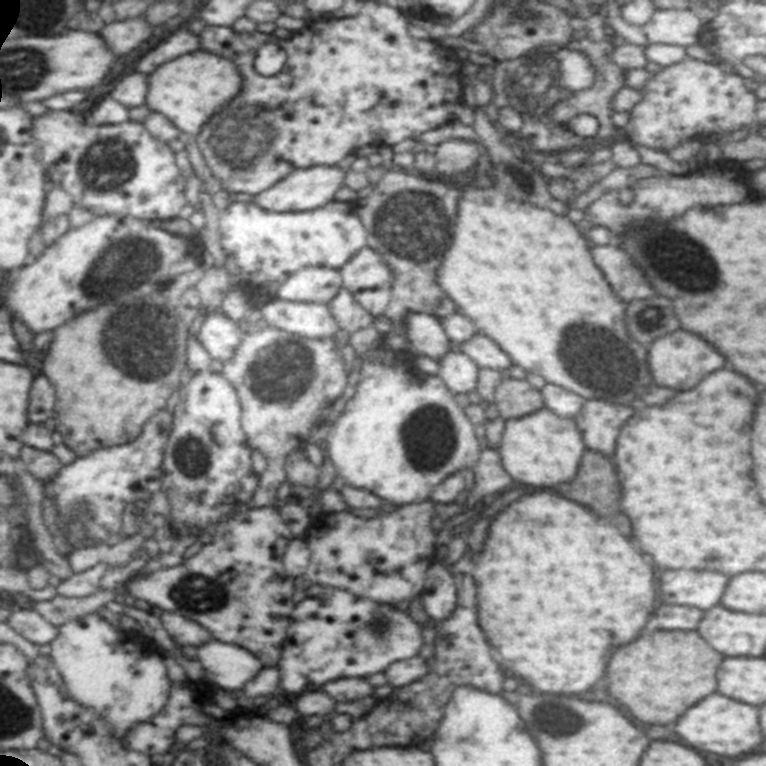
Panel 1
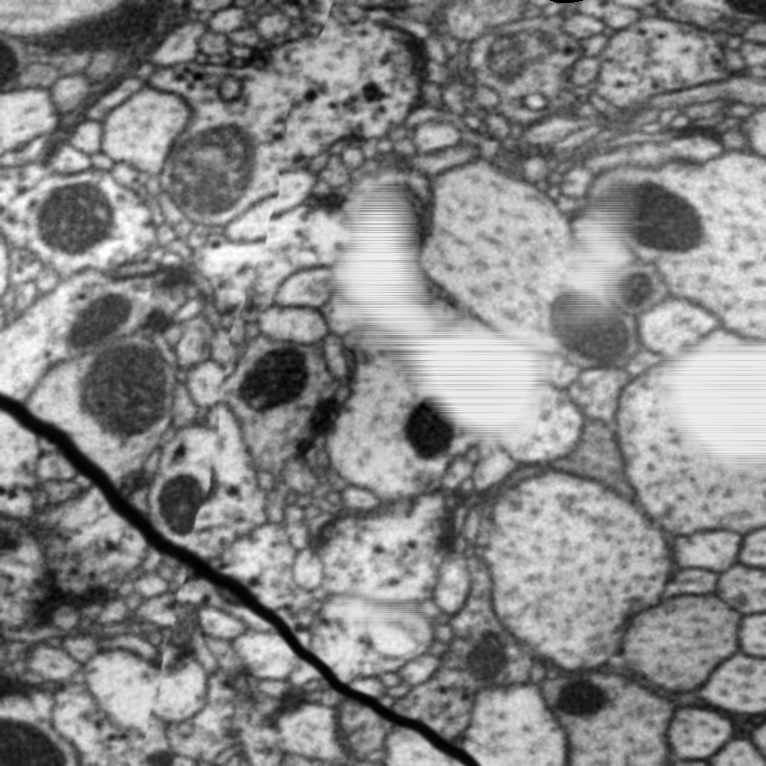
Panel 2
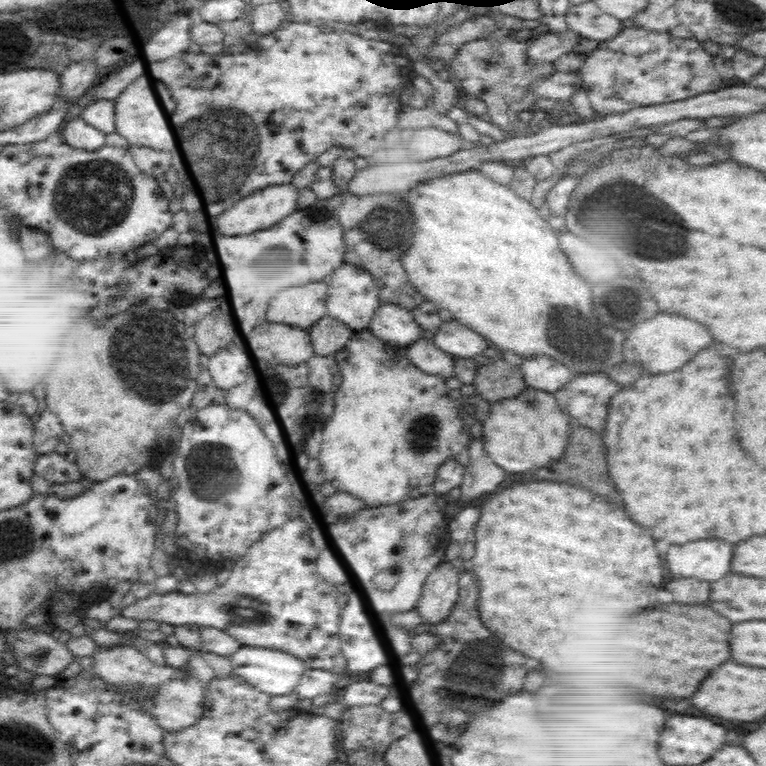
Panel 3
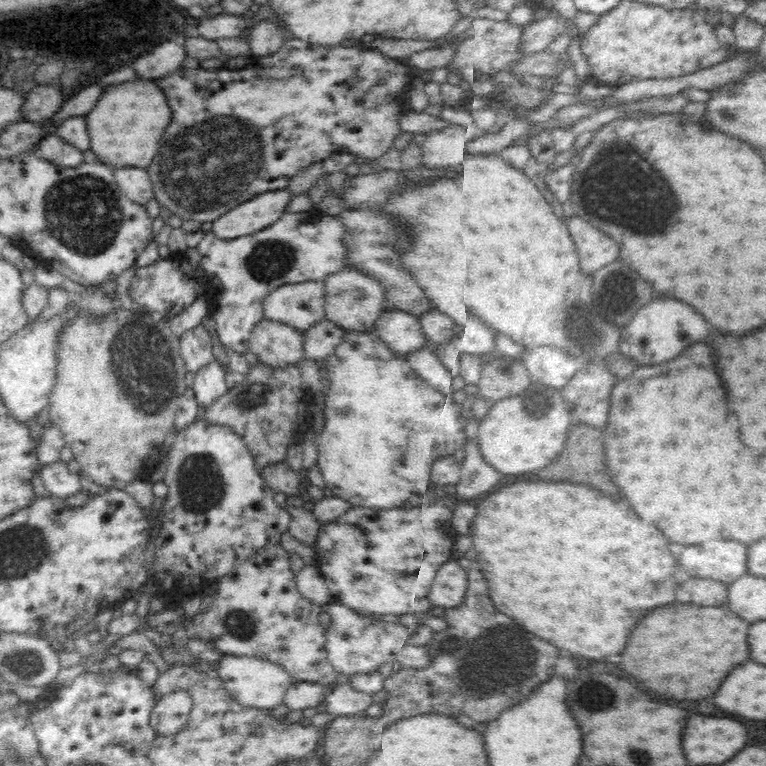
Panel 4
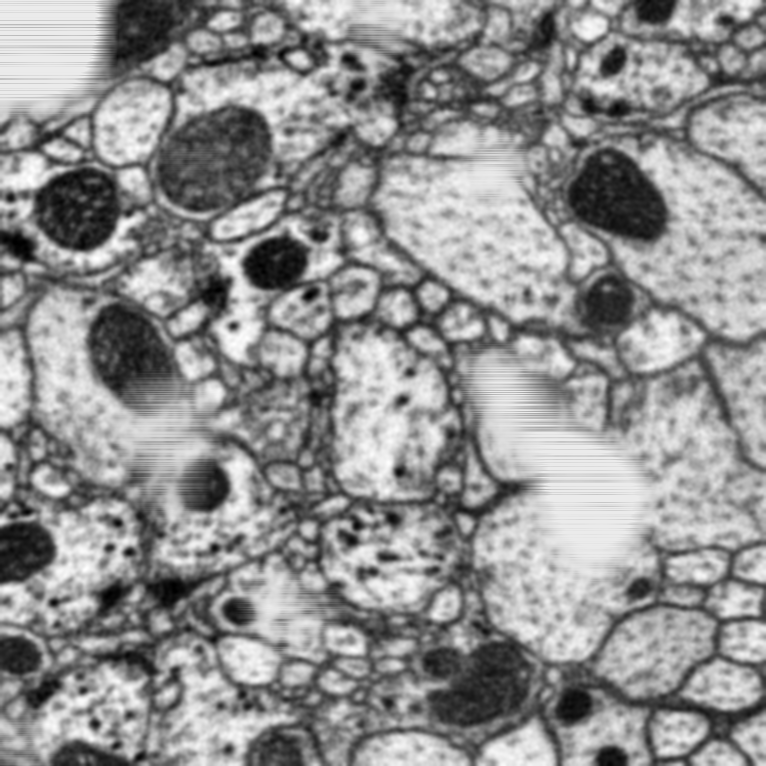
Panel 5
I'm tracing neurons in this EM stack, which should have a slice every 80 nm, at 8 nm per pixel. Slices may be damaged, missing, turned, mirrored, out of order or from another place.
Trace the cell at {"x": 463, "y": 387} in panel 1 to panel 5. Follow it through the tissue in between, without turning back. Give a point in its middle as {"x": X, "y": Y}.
{"x": 422, "y": 337}

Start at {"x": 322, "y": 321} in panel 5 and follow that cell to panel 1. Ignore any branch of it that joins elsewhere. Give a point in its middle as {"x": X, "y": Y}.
{"x": 314, "y": 285}

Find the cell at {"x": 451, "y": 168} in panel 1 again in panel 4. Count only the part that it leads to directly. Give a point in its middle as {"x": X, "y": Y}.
{"x": 452, "y": 146}

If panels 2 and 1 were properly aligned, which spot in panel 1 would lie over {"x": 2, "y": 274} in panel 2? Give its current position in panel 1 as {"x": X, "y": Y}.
{"x": 30, "y": 213}

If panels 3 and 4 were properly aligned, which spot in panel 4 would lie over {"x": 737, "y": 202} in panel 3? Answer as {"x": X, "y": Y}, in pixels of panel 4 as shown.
{"x": 736, "y": 175}

